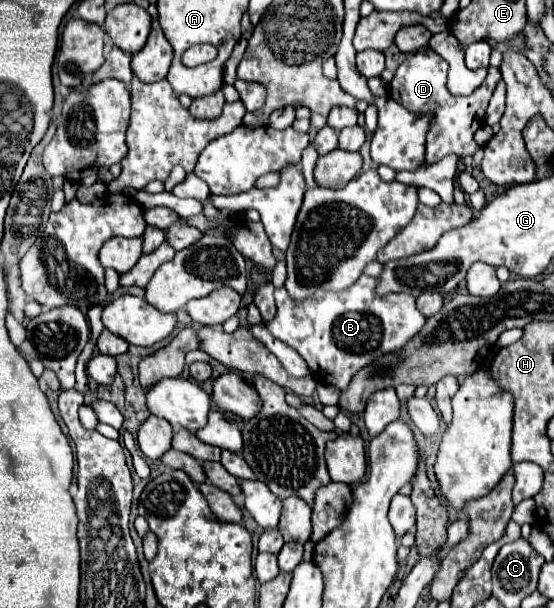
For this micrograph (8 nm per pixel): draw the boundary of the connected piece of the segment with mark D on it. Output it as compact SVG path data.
M423 47L399 65L399 69L395 71L393 81L389 83L389 95L413 113L427 113L427 111L435 113L435 119L431 121L431 129L427 133L427 163L435 163L449 153L457 153L461 157L467 157L467 155L475 153L475 149L479 147L473 141L473 133L479 127L479 123L475 125L477 109L483 107L487 97L493 95L499 81L501 81L501 71L497 67L489 67L487 79L479 89L475 89L467 97L455 97L447 91L445 61L437 53L433 53L431 49Z

